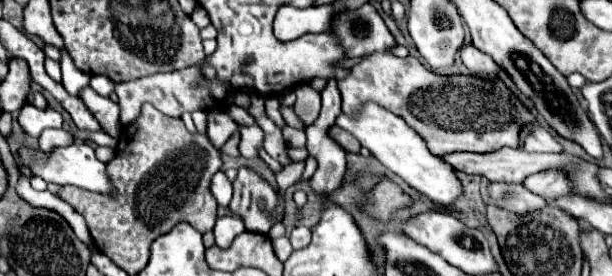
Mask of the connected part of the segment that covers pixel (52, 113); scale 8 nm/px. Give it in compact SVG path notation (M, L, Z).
M29 103L19 111L19 119L17 121L19 121L21 129L31 137L39 137L43 129L61 127L61 123L63 123L61 115L55 109L49 107L45 111L41 111L41 109L37 109L35 105L29 105Z

